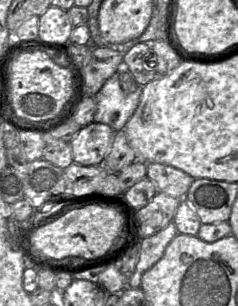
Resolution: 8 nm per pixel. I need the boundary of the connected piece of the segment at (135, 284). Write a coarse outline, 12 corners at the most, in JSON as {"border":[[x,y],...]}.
{"border":[[172,221],[142,239],[127,287],[140,288],[143,273],[160,260],[177,233]]}

